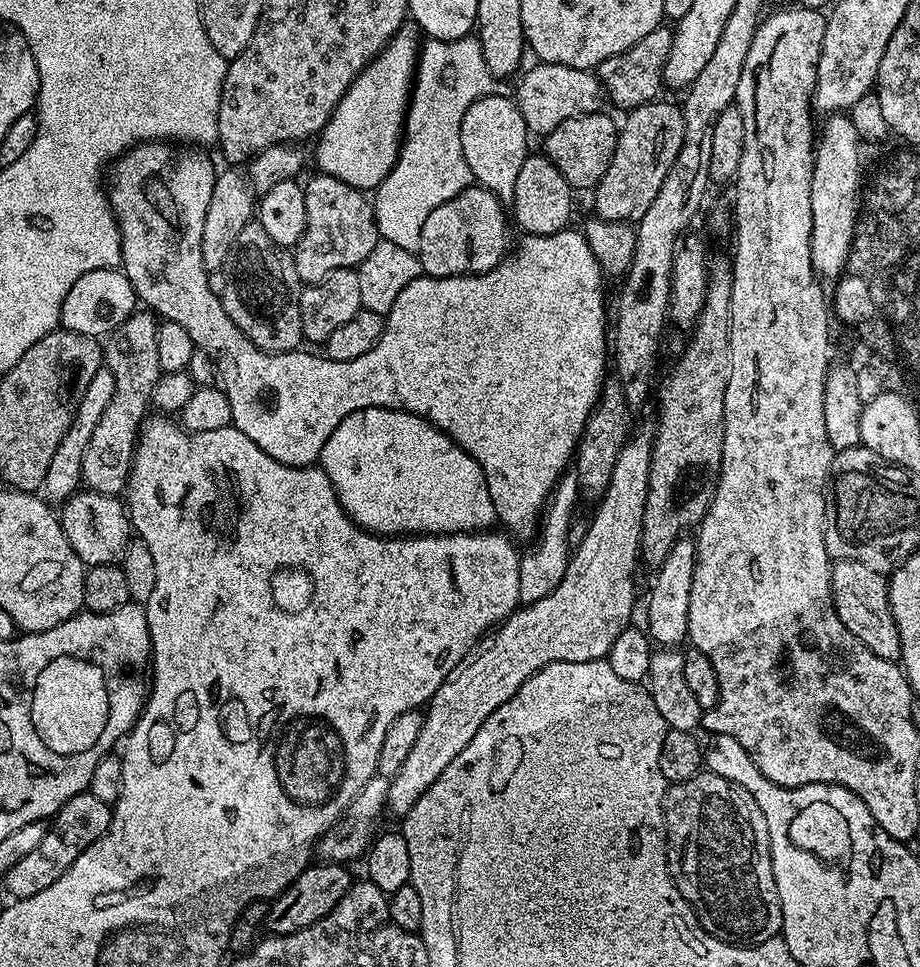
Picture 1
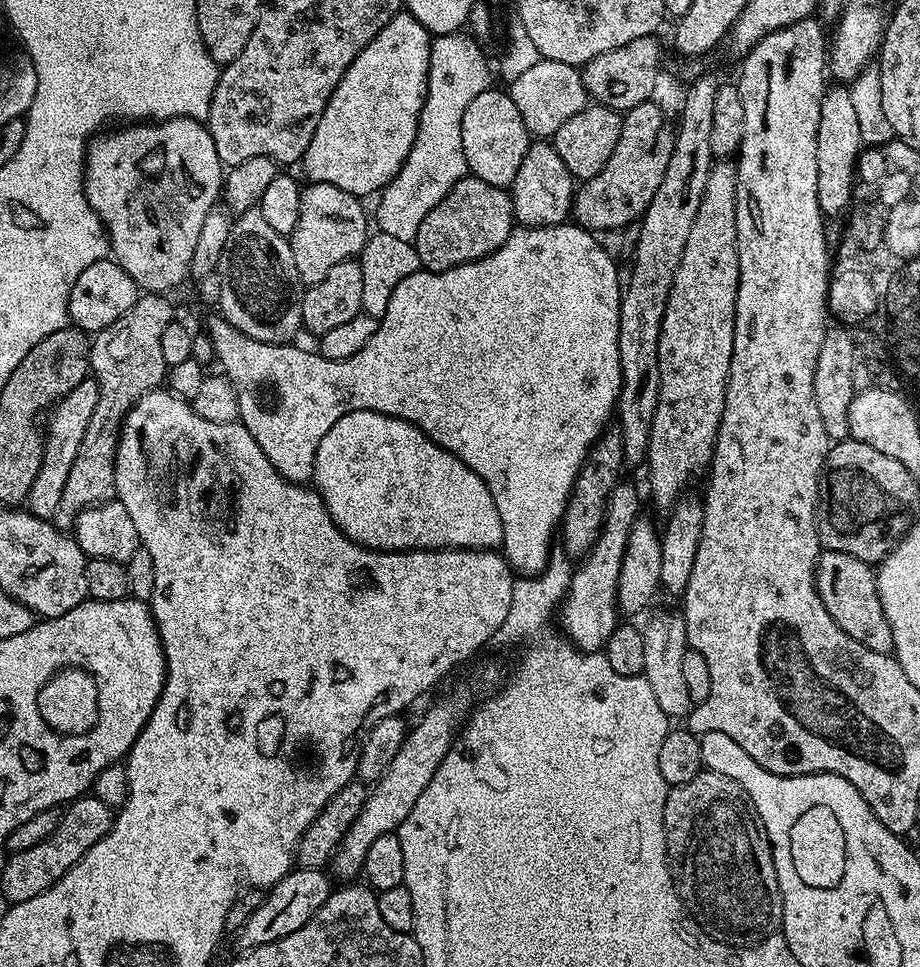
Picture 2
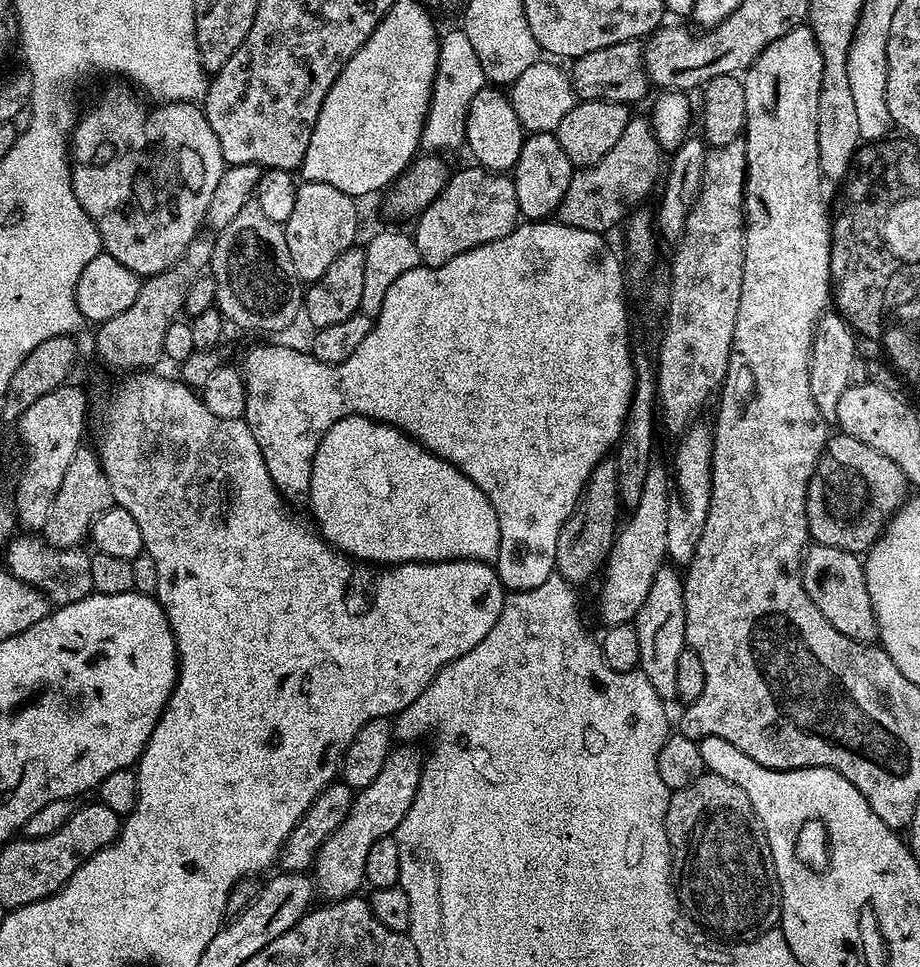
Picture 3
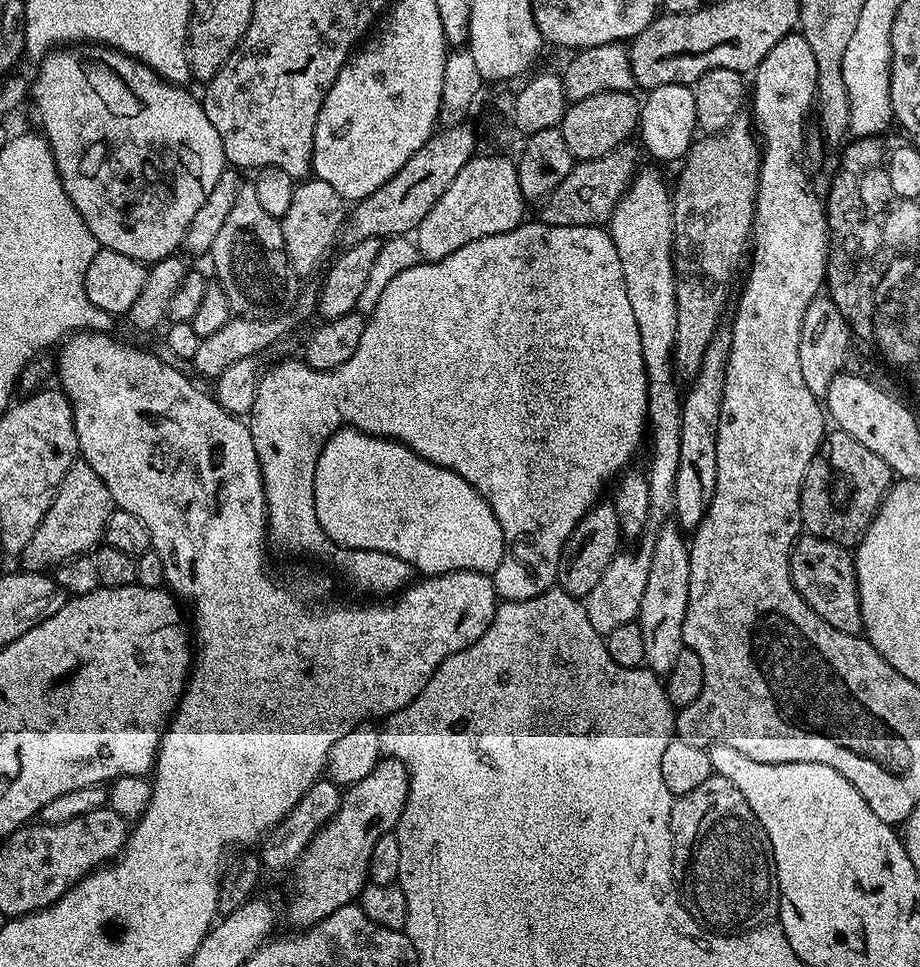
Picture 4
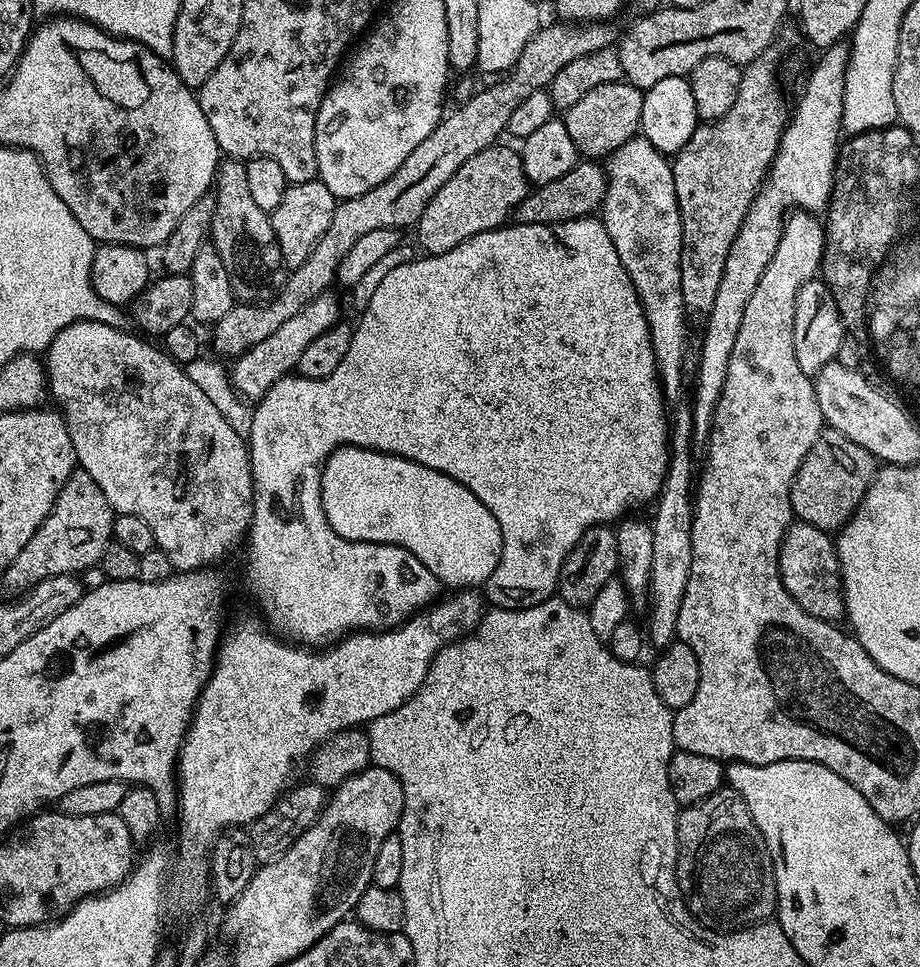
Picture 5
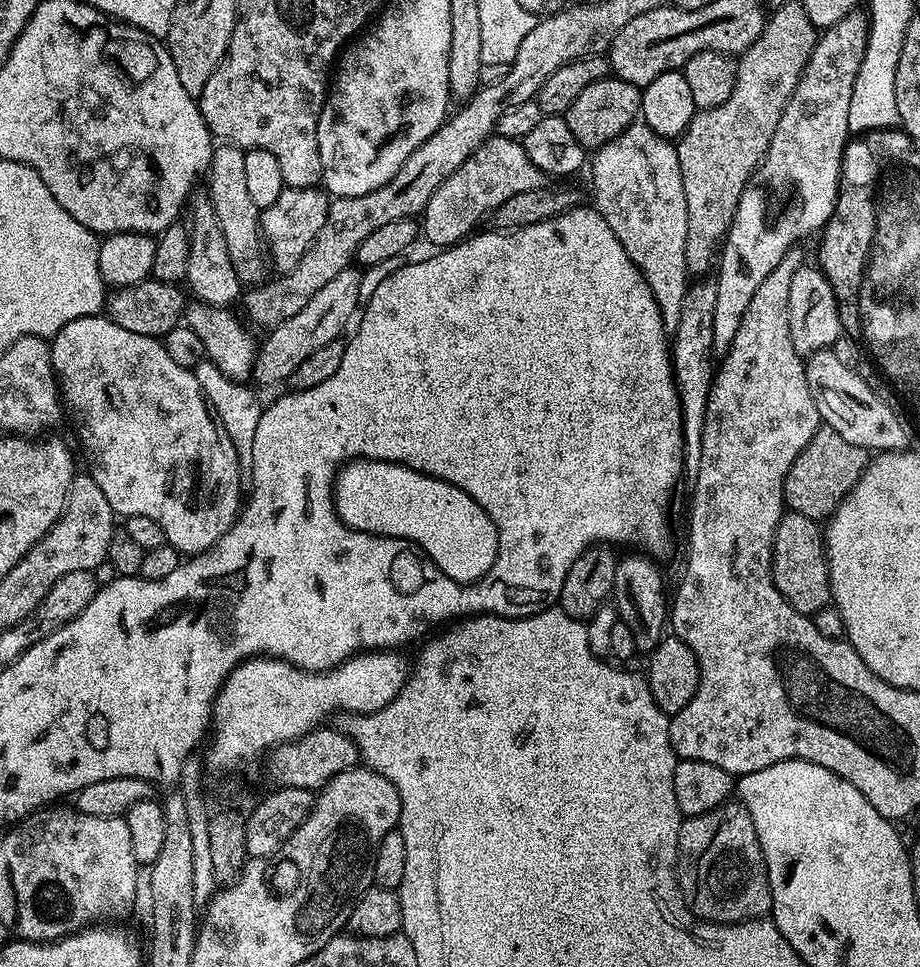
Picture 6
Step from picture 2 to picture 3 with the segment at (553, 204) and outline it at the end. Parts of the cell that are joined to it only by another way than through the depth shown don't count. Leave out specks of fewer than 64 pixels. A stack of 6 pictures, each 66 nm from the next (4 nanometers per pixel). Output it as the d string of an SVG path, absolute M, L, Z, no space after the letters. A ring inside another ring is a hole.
M531 133L521 146L516 167L510 172L521 217L528 222L547 221L562 202L562 194L566 194L566 186L570 186L573 171L574 166L570 158L566 158L566 150L562 150L553 133Z

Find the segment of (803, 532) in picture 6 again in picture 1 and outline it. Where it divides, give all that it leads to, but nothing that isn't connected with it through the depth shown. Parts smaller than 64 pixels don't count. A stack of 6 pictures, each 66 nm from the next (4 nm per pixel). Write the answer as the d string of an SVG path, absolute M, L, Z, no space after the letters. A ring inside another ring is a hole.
M835 561L832 565L832 605L838 618L842 618L842 626L846 626L862 646L874 650L878 658L901 659L900 635L890 606L885 573L870 570L870 566L862 566L862 562Z

